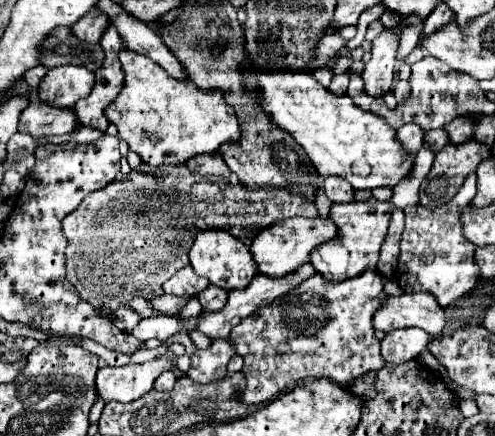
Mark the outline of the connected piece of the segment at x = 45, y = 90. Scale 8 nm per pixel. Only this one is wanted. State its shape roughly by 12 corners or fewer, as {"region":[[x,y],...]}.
{"region":[[85,67],[47,69],[39,97],[71,107],[93,89]]}

